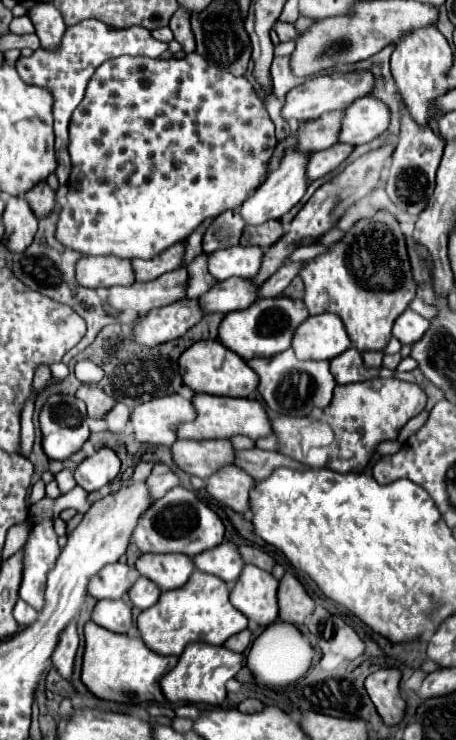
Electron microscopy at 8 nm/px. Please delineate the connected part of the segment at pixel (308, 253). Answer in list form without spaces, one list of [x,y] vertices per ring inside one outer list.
[[[304,245],[304,247],[298,247],[286,261],[296,261],[296,263],[300,263],[300,261],[312,259],[312,257],[316,257],[316,255],[324,253],[324,251],[326,251],[324,245]]]

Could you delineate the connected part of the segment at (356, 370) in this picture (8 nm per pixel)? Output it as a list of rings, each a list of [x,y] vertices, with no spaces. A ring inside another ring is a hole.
[[[350,347],[348,351],[344,351],[342,355],[338,355],[336,359],[330,361],[330,371],[334,375],[334,379],[338,383],[356,383],[356,381],[368,381],[378,377],[380,369],[372,369],[368,371],[364,367],[362,355],[358,349]]]

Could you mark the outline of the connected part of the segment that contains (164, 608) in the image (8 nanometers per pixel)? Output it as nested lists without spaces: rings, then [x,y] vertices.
[[[196,571],[184,587],[162,591],[158,603],[140,613],[138,631],[142,641],[160,655],[182,655],[184,647],[194,641],[222,645],[228,637],[248,627],[248,619],[230,603],[228,595],[230,587],[222,579]]]

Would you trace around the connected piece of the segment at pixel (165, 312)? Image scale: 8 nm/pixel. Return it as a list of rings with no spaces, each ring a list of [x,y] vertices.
[[[180,299],[164,309],[152,309],[140,317],[132,329],[132,341],[144,347],[156,347],[160,343],[182,337],[190,327],[202,319],[196,299]]]

